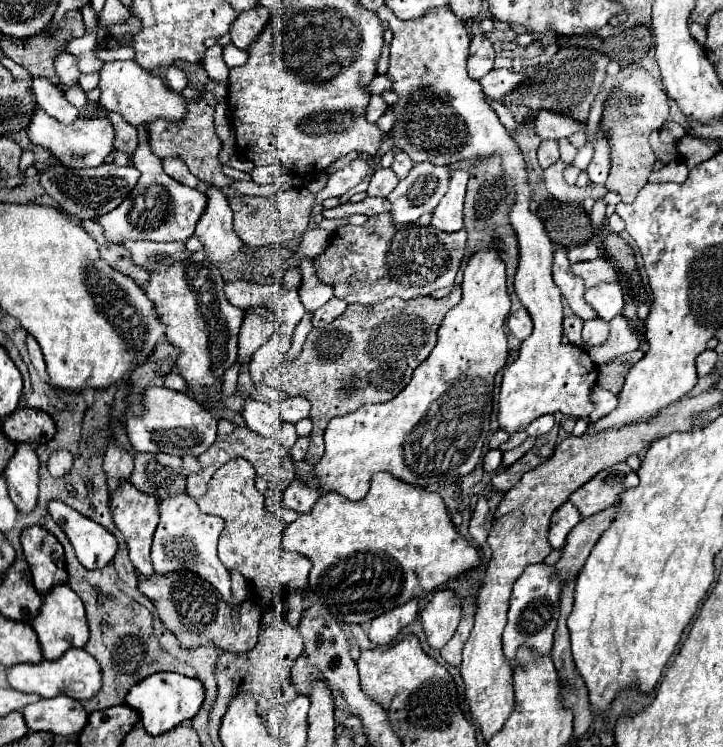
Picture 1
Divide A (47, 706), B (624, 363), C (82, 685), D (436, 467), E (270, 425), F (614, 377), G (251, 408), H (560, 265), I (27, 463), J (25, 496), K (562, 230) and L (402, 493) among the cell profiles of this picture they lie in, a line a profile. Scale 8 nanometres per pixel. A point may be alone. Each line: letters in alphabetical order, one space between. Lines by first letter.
A
B F
C
D
E G
H
I J
K
L

